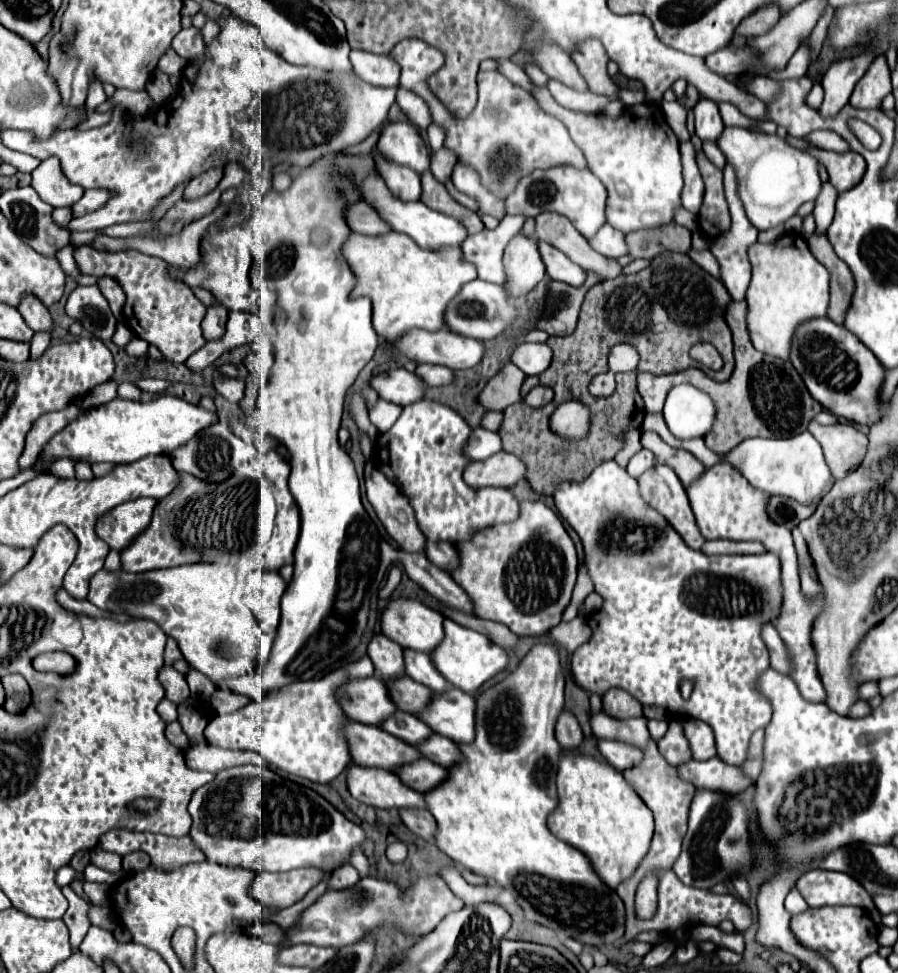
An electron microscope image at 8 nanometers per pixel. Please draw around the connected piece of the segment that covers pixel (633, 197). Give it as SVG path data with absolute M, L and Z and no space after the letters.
M534 87L540 109L558 117L570 131L572 141L582 149L588 169L604 183L608 191L606 223L622 233L654 229L672 223L674 209L680 207L682 165L678 137L666 125L658 103L640 103L624 107L622 115L612 119L602 113L576 113L560 107L546 87Z

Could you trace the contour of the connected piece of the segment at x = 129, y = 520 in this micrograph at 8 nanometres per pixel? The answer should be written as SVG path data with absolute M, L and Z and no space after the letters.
M134 499L126 501L108 513L100 515L96 521L96 535L110 545L110 549L124 549L132 543L132 539L142 533L152 519L156 501L154 499Z

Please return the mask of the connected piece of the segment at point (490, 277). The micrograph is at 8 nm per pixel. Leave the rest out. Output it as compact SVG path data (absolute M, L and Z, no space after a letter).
M506 215L496 229L484 229L476 235L466 237L460 245L466 263L472 263L478 271L478 279L504 285L502 253L507 243L522 229L526 217Z

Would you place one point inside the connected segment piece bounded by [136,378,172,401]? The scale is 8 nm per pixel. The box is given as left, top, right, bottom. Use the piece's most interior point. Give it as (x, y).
(151, 385)

